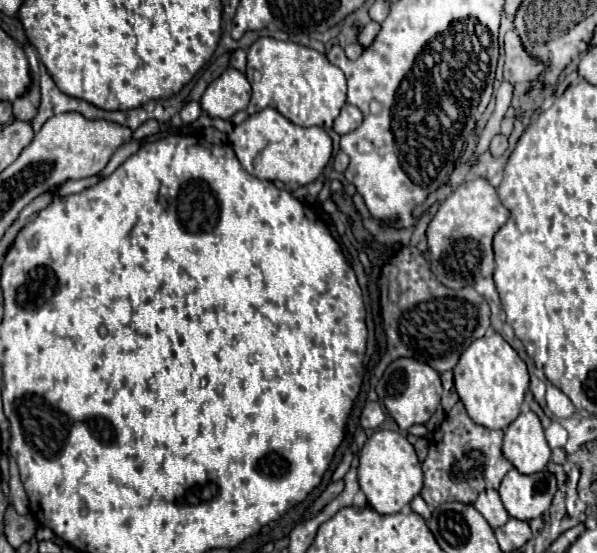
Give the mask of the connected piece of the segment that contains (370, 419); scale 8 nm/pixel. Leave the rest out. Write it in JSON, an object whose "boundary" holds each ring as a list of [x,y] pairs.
{"boundary":[[[368,402],[360,414],[362,428],[378,428],[384,422],[384,412],[378,402]]]}

